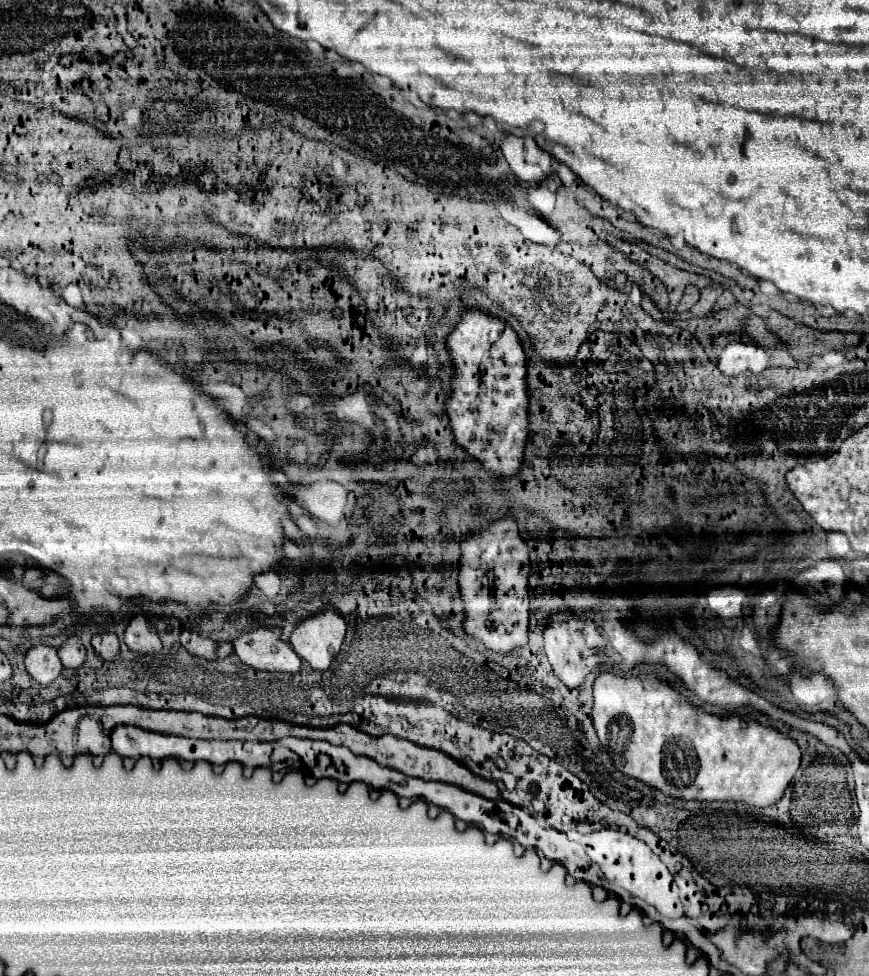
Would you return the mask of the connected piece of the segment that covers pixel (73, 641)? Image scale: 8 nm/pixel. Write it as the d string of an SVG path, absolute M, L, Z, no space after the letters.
M72 636L62 644L62 648L58 650L58 656L60 656L64 668L80 668L86 660L86 650L84 650L82 642L76 636Z

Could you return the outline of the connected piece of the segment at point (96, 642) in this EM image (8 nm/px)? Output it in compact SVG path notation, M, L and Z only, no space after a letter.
M96 634L92 638L92 648L96 650L96 654L106 660L106 662L114 662L114 658L118 656L120 644L116 634Z

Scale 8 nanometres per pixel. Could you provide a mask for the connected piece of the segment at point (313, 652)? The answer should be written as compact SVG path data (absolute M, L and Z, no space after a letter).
M320 608L296 626L290 636L294 652L314 670L328 670L344 642L346 622L336 608Z

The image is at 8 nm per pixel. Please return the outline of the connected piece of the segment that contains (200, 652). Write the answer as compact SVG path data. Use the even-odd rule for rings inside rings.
M184 630L180 636L180 644L192 654L200 656L206 660L216 660L216 658L226 658L232 654L232 644L230 642L212 642L208 638L202 638L194 632Z

